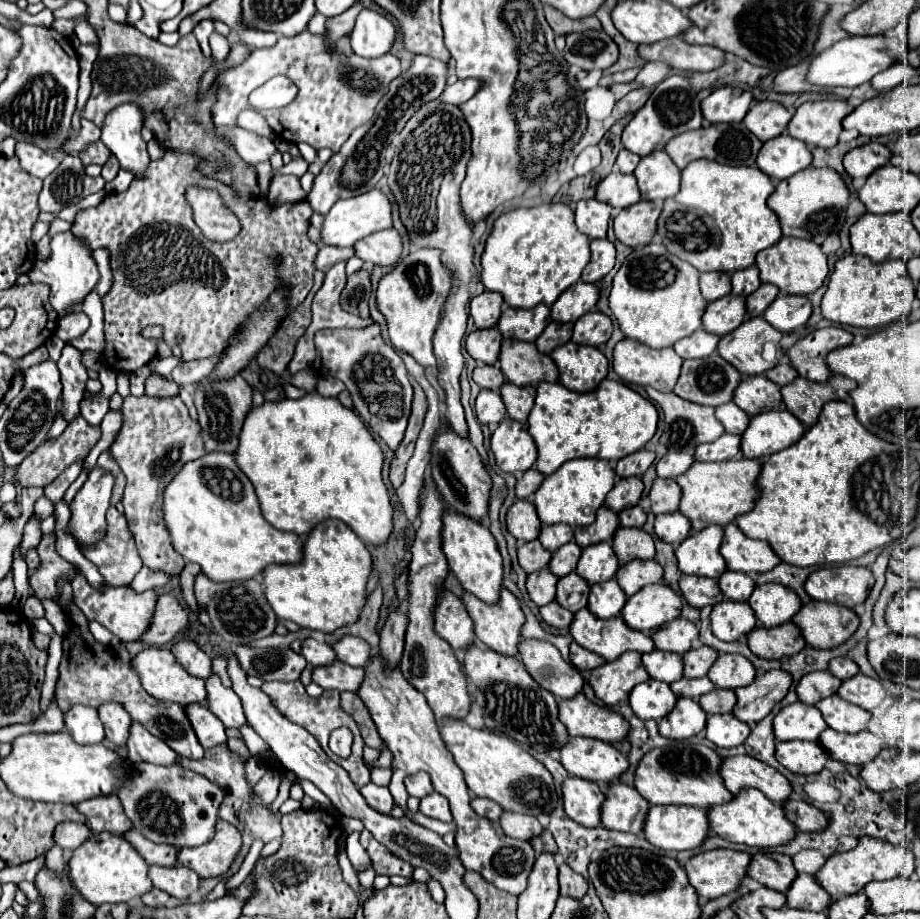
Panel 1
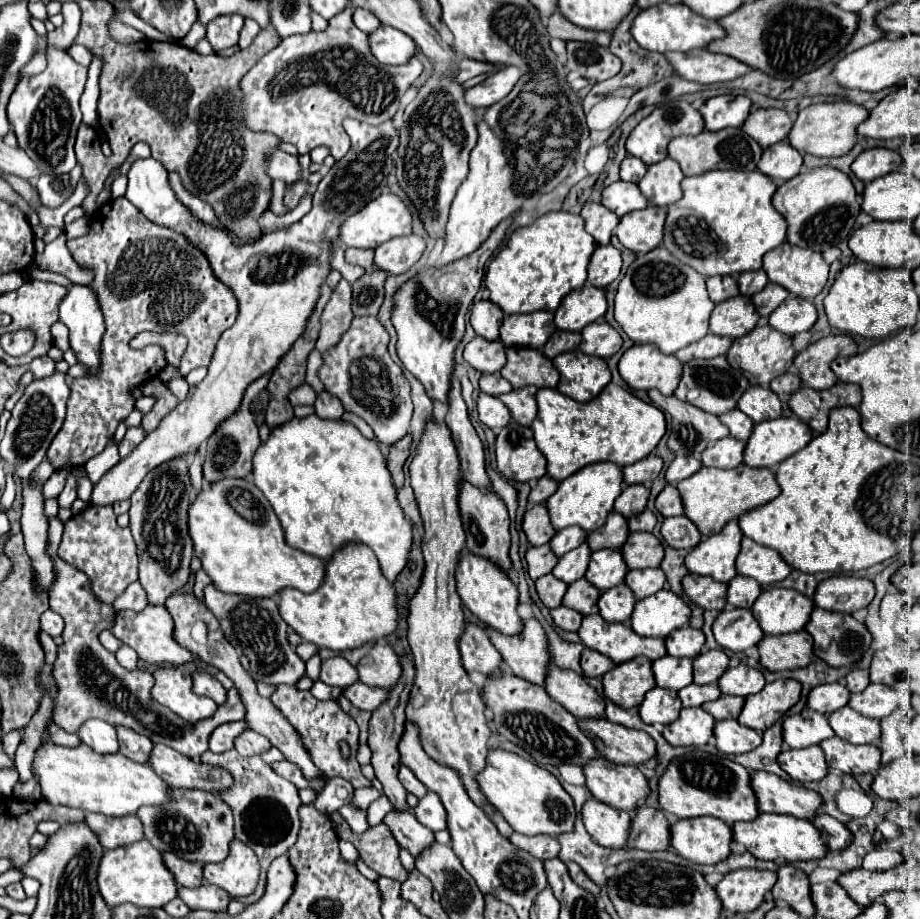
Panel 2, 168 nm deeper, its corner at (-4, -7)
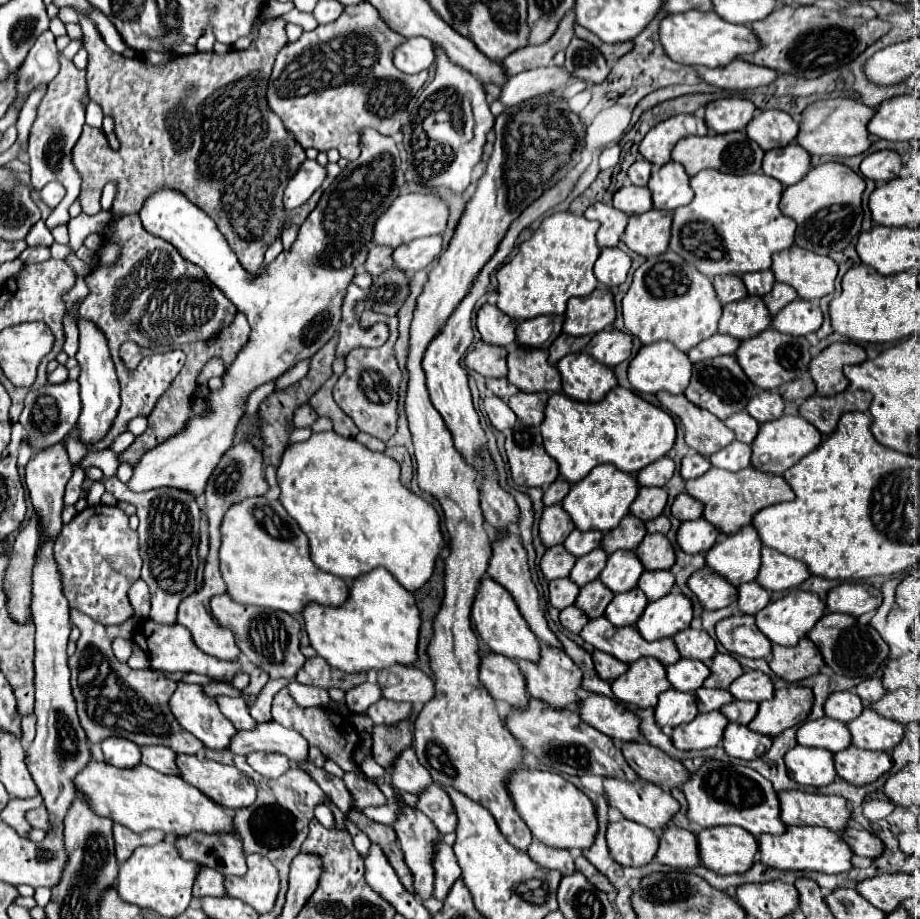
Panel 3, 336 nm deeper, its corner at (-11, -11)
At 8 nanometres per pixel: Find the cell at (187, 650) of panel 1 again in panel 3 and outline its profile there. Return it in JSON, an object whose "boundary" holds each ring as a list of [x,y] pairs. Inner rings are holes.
{"boundary":[[[220,695],[220,697],[216,697],[216,703],[220,705],[220,711],[232,721],[232,725],[236,729],[252,729],[256,725],[256,721],[248,713],[248,707],[246,707],[244,699]]]}

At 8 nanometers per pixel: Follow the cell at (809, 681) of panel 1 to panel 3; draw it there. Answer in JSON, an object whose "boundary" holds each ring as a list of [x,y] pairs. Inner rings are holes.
{"boundary":[[[834,691],[828,695],[828,699],[824,703],[826,717],[832,717],[842,723],[856,719],[862,713],[862,709],[864,709],[864,705],[854,691]]]}

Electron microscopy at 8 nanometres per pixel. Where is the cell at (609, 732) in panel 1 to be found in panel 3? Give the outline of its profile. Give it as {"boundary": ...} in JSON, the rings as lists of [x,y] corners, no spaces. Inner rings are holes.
{"boundary":[[[628,741],[622,743],[622,753],[626,763],[638,773],[640,779],[650,783],[664,783],[664,787],[682,785],[690,773],[682,767],[680,761],[666,755],[662,749],[646,741]]]}

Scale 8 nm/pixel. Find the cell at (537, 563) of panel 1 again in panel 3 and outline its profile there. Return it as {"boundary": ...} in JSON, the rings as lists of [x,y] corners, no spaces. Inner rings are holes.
{"boundary":[[[554,545],[540,559],[540,571],[548,581],[552,581],[552,579],[568,577],[574,563],[576,563],[574,555],[570,555],[562,545]]]}

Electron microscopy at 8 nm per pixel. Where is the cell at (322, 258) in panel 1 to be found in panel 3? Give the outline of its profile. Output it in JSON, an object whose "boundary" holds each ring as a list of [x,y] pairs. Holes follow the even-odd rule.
{"boundary":[[[374,245],[374,249],[368,251],[368,257],[366,257],[364,269],[366,269],[372,277],[378,277],[380,273],[384,273],[386,269],[390,269],[390,267],[394,265],[390,255],[392,255],[392,249],[390,249],[390,247]]]}

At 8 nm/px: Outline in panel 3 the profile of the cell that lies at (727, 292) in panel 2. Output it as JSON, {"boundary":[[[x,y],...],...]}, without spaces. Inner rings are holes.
{"boundary":[[[718,275],[718,277],[714,277],[714,289],[716,289],[716,295],[718,295],[722,305],[748,297],[744,281],[738,275]]]}

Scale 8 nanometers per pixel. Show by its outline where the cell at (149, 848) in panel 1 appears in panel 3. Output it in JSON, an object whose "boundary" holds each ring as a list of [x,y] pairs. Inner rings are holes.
{"boundary":[[[200,867],[198,877],[194,881],[194,897],[204,897],[204,895],[212,895],[212,897],[222,897],[224,885],[222,885],[222,873],[210,869],[210,867]]]}

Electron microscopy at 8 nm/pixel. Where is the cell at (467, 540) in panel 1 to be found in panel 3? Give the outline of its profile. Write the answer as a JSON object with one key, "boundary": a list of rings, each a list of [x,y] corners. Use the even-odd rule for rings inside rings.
{"boundary":[[[484,575],[478,585],[478,593],[472,603],[472,621],[476,625],[476,631],[480,633],[480,637],[488,643],[492,651],[506,655],[514,661],[526,659],[526,661],[536,663],[540,659],[540,641],[538,637],[534,637],[532,629],[526,625],[526,619],[522,617],[516,601],[510,597],[510,593],[506,593],[506,589],[502,589],[488,575]]]}

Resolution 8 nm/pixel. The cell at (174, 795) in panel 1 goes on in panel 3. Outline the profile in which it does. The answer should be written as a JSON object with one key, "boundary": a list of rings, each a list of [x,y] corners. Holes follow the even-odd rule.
{"boundary":[[[190,833],[190,837],[176,837],[174,841],[182,859],[196,861],[204,867],[210,867],[222,875],[242,875],[246,873],[246,859],[242,849],[242,839],[236,833]]]}

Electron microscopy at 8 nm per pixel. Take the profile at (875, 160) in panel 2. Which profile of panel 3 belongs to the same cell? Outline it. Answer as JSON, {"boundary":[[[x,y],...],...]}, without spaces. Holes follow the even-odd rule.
{"boundary":[[[876,151],[864,157],[860,171],[864,177],[884,183],[890,179],[896,179],[902,171],[902,157],[896,151]]]}

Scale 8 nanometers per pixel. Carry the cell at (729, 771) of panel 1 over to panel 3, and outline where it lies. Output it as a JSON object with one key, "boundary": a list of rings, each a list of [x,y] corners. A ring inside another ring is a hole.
{"boundary":[[[796,789],[778,791],[784,825],[818,825],[840,833],[848,819],[848,803],[838,795],[816,795]]]}

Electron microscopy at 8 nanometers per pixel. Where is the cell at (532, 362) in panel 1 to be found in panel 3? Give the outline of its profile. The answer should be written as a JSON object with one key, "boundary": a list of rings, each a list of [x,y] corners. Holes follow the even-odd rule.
{"boundary":[[[514,347],[508,351],[508,381],[520,391],[560,393],[560,373],[548,363],[548,351]]]}

